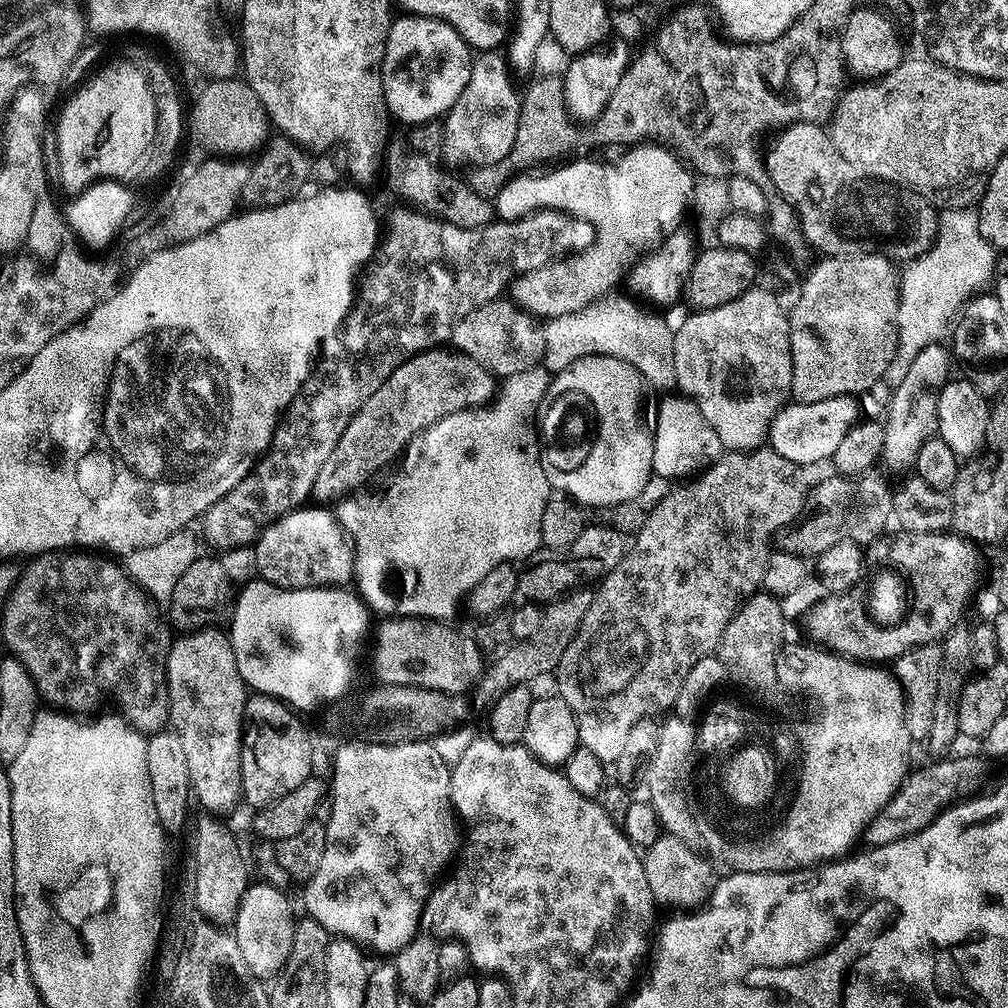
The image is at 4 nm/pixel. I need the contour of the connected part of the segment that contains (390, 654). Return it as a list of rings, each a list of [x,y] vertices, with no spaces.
[[[384,618],[380,625],[375,625],[374,628],[374,636],[376,632],[376,645],[372,648],[372,668],[376,671],[377,681],[383,682],[384,684],[408,684],[412,688],[429,688],[430,690],[434,690],[435,692],[447,692],[449,696],[454,696],[457,698],[463,697],[465,694],[464,691],[467,690],[468,687],[475,685],[477,681],[479,681],[485,667],[485,661],[482,659],[480,655],[480,648],[476,644],[475,639],[471,635],[463,636],[460,632],[455,632],[454,629],[448,628],[452,626],[445,626],[440,622],[425,622],[420,618]]]

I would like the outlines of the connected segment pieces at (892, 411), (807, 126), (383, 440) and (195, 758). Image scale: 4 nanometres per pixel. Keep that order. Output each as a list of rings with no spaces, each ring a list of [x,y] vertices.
[[[943,343],[931,344],[918,354],[918,358],[914,358],[914,362],[910,362],[906,378],[902,378],[902,382],[894,386],[893,392],[896,393],[892,396],[892,405],[888,408],[888,420],[886,419],[884,424],[882,457],[882,464],[889,468],[887,469],[889,473],[904,471],[907,473],[915,465],[925,442],[937,435],[938,398],[940,391],[953,375],[952,364],[954,365],[953,353]]]
[[[819,123],[790,124],[779,129],[775,136],[772,153],[768,156],[768,176],[776,186],[775,191],[796,209],[805,241],[809,245],[813,244],[820,254],[854,256],[883,250],[897,261],[915,262],[936,241],[936,231],[940,229],[937,205],[907,186],[882,180],[863,168],[854,166],[854,162],[848,162]]]
[[[441,346],[426,352],[420,352],[414,358],[410,358],[354,414],[350,426],[340,436],[338,446],[334,446],[334,454],[326,458],[326,463],[322,470],[318,470],[318,478],[314,478],[311,499],[319,502],[321,505],[331,505],[333,502],[339,502],[355,493],[375,472],[383,470],[387,464],[392,464],[401,459],[402,453],[408,445],[413,443],[422,433],[432,424],[438,423],[442,418],[446,418],[455,412],[462,412],[469,408],[478,408],[487,405],[489,401],[497,395],[498,380],[491,372],[487,372],[474,358],[470,358],[465,352],[449,350]]]
[[[216,626],[204,627],[199,631],[185,631],[177,635],[172,642],[172,649],[168,651],[168,661],[166,662],[166,678],[168,679],[168,719],[171,731],[182,738],[182,747],[186,750],[186,760],[190,762],[190,778],[192,779],[192,791],[195,799],[202,800],[203,804],[211,813],[224,814],[220,812],[232,812],[239,804],[242,804],[242,738],[244,737],[244,705],[246,703],[246,685],[238,674],[238,662],[234,658],[232,642],[227,631],[219,632]]]

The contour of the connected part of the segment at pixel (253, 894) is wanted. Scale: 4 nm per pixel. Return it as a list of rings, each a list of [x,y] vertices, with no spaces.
[[[252,882],[242,894],[234,921],[234,935],[242,958],[246,958],[246,966],[250,966],[261,982],[271,981],[287,966],[290,946],[294,946],[297,919],[297,913],[292,913],[291,902],[272,884]]]

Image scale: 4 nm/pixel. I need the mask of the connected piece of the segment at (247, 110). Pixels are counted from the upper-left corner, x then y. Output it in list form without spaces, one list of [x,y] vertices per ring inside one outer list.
[[[233,78],[231,80],[209,79],[208,85],[196,96],[196,105],[192,108],[192,124],[200,135],[200,140],[209,148],[209,153],[219,154],[224,158],[244,158],[247,152],[255,153],[263,149],[270,136],[270,121],[258,94],[243,79]]]

